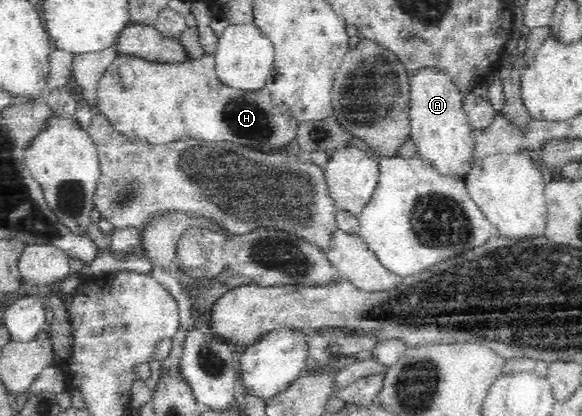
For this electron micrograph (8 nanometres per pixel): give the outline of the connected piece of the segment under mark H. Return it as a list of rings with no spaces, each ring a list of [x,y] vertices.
[[[118,52],[95,86],[96,109],[110,118],[113,129],[150,142],[162,143],[182,138],[234,142],[262,155],[280,155],[287,154],[288,145],[298,137],[301,121],[294,116],[288,102],[276,102],[266,85],[237,88],[224,83],[217,74],[214,54],[205,54],[200,59],[189,59],[182,63],[158,63],[131,55],[130,52]]]

